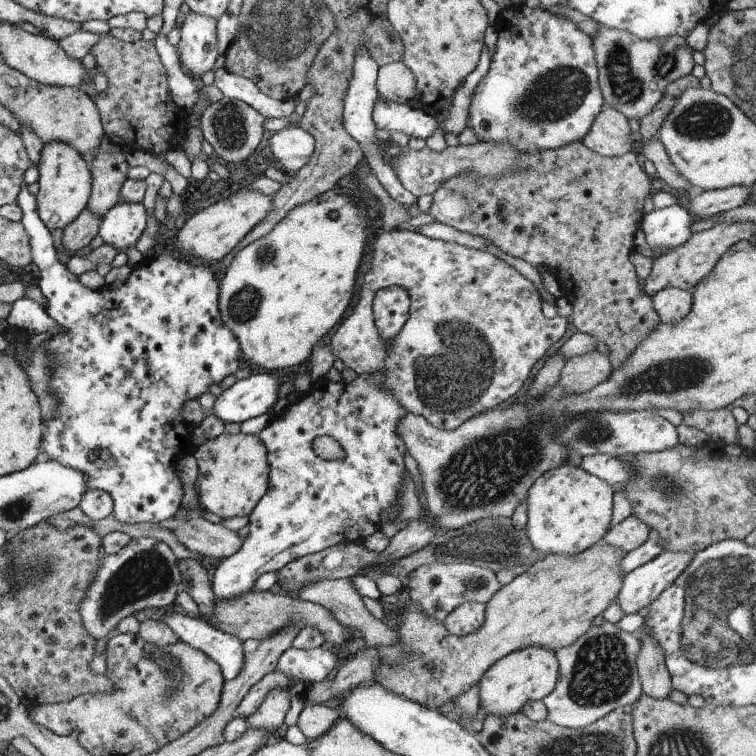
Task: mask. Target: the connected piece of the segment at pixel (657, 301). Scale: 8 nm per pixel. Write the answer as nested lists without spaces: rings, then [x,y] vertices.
[[[664,288],[651,297],[660,320],[666,324],[680,322],[684,316],[688,316],[694,302],[692,292],[681,288]]]

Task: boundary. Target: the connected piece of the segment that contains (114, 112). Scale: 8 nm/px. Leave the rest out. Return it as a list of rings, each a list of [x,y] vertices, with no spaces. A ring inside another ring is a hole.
[[[108,33],[90,48],[90,54],[96,60],[96,68],[108,79],[106,90],[95,98],[103,131],[122,138],[129,150],[143,150],[158,158],[172,148],[180,149],[188,137],[188,114],[174,103],[154,40],[125,42]]]

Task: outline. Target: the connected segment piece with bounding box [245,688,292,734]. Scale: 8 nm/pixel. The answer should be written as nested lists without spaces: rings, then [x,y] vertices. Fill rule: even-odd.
[[[274,688],[266,694],[260,708],[248,716],[245,720],[247,728],[254,730],[268,730],[268,734],[277,734],[284,724],[284,717],[290,710],[290,696],[292,692],[288,688]]]

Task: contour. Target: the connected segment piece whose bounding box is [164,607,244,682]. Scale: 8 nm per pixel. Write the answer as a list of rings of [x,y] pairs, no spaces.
[[[178,607],[171,608],[171,614],[164,615],[164,622],[177,634],[179,640],[188,646],[208,654],[216,664],[225,682],[234,680],[244,668],[244,648],[240,638],[215,629],[202,619],[193,617]]]

